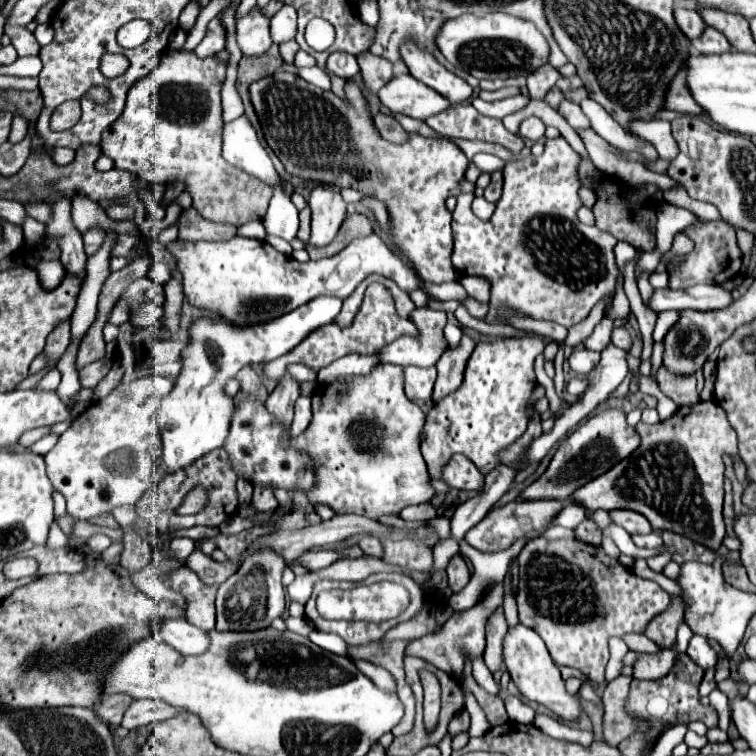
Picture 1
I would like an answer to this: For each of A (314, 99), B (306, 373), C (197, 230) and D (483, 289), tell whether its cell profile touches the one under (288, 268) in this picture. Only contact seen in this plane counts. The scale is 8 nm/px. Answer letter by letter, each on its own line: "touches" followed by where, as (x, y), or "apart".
A: touches (431, 282)
B: apart
C: touches (207, 240)
D: touches (463, 287)

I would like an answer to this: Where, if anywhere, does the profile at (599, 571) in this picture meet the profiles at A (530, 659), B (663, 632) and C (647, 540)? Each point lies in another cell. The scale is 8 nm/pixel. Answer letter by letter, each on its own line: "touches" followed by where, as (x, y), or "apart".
A: touches (543, 642)
B: touches (658, 615)
C: apart

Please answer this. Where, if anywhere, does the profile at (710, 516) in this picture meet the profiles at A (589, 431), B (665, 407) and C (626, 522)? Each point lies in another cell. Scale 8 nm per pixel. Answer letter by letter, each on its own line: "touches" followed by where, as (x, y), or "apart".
A: touches (614, 465)
B: touches (671, 416)
C: touches (635, 511)

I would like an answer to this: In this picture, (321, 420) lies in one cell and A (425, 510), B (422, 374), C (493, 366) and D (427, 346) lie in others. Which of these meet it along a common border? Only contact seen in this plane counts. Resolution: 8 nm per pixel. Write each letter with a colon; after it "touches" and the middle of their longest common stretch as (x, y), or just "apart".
A: touches (414, 504)
B: touches (402, 378)
C: touches (420, 447)
D: touches (391, 363)

